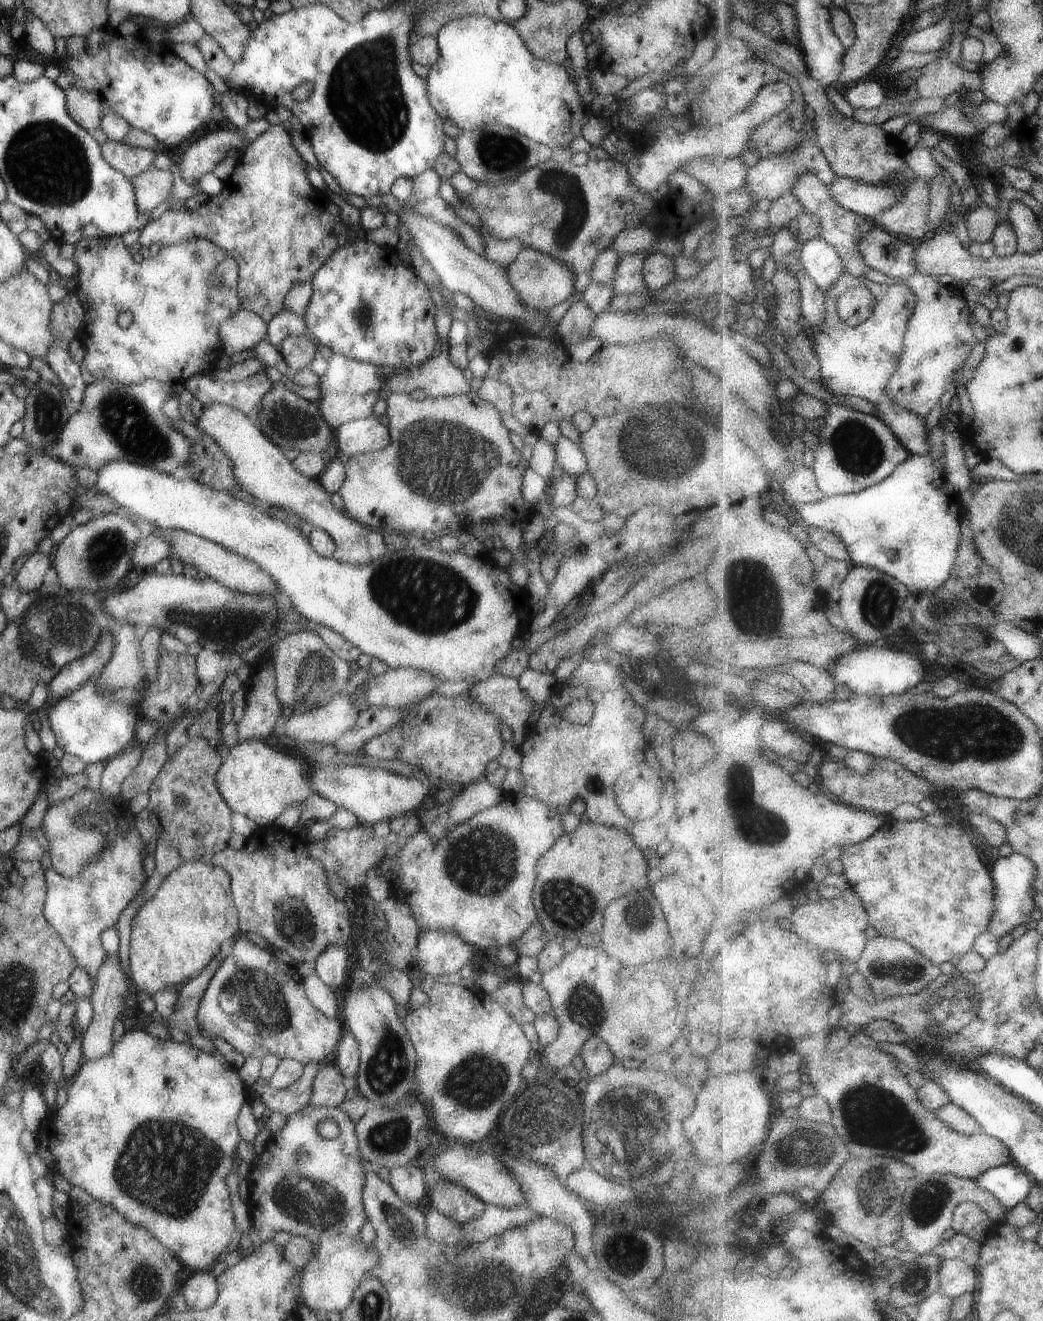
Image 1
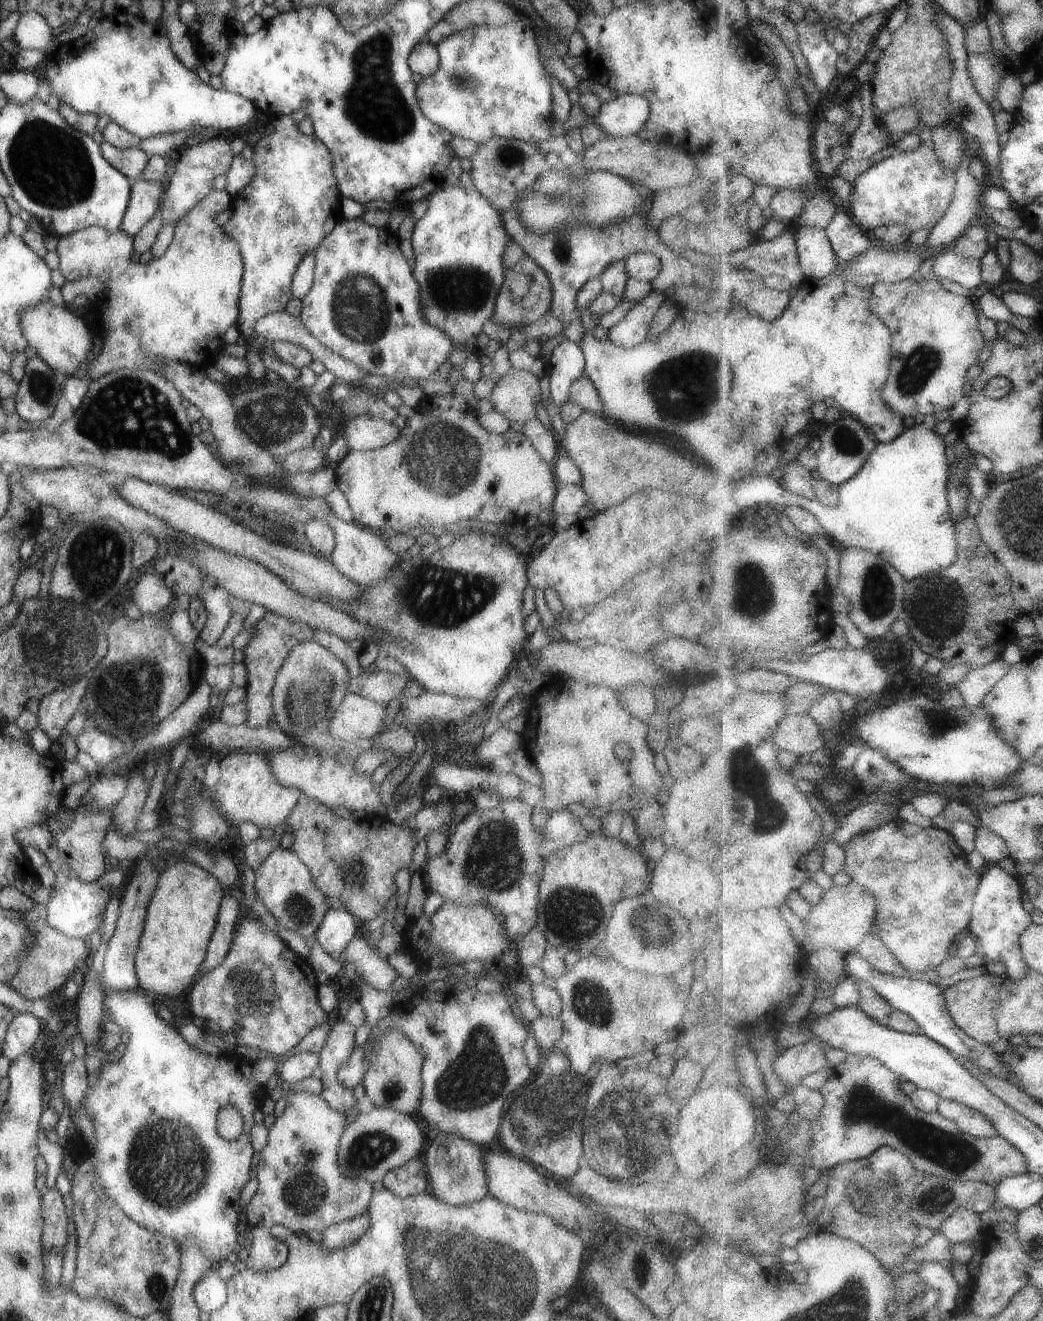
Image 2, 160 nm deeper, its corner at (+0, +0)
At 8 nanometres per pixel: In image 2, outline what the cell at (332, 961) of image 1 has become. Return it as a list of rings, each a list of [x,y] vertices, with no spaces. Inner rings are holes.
[[[327,909],[314,930],[313,938],[332,959],[343,962],[340,952],[351,937],[358,934],[358,921],[353,915],[345,909]]]

